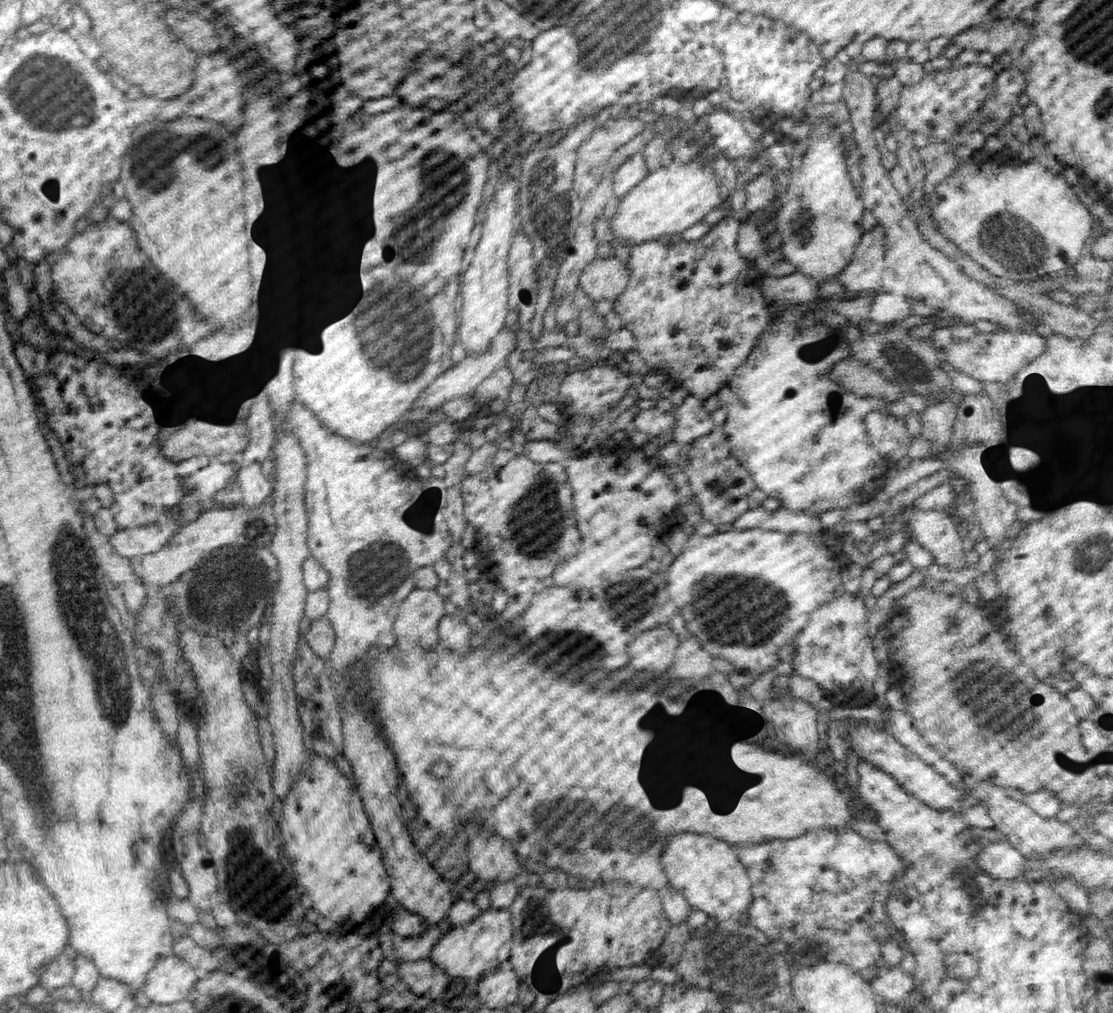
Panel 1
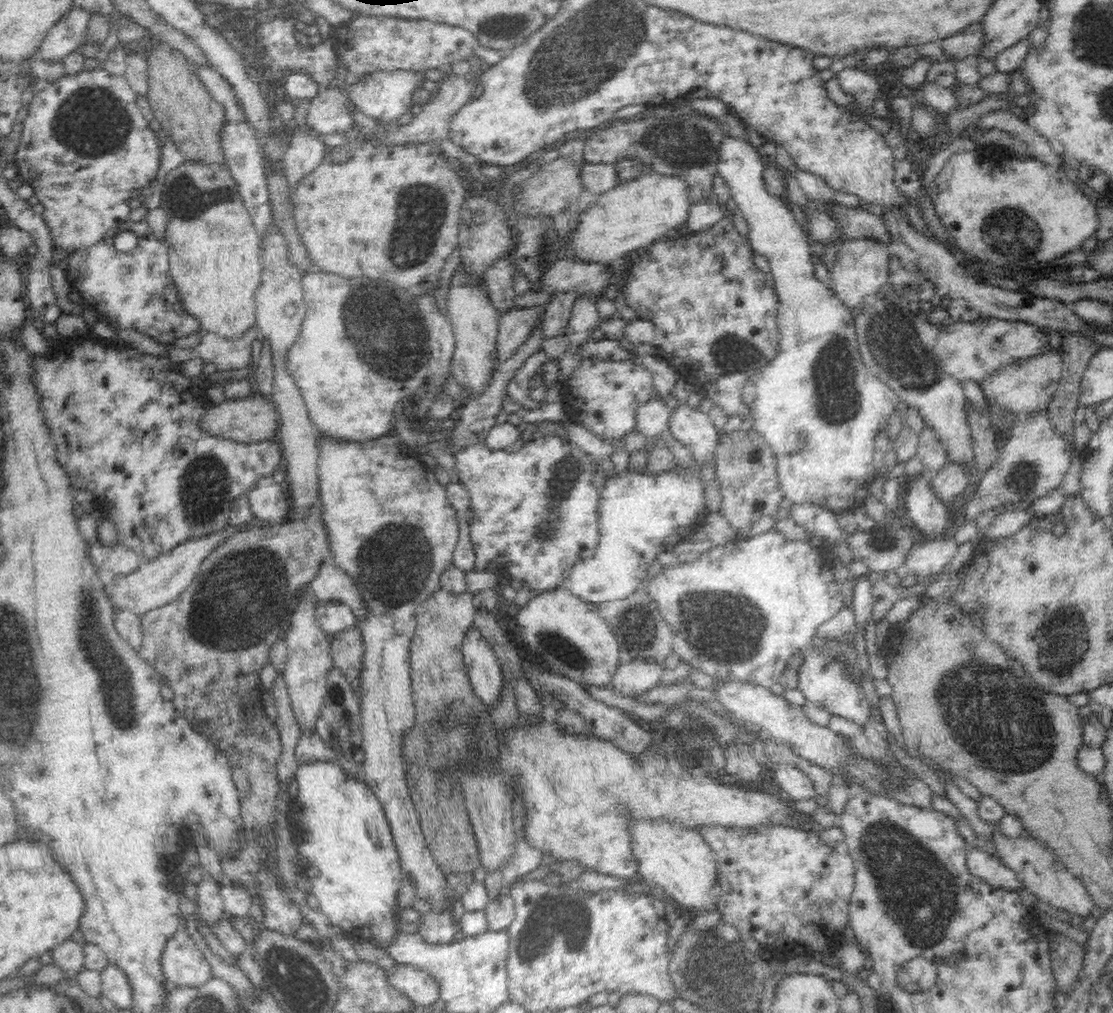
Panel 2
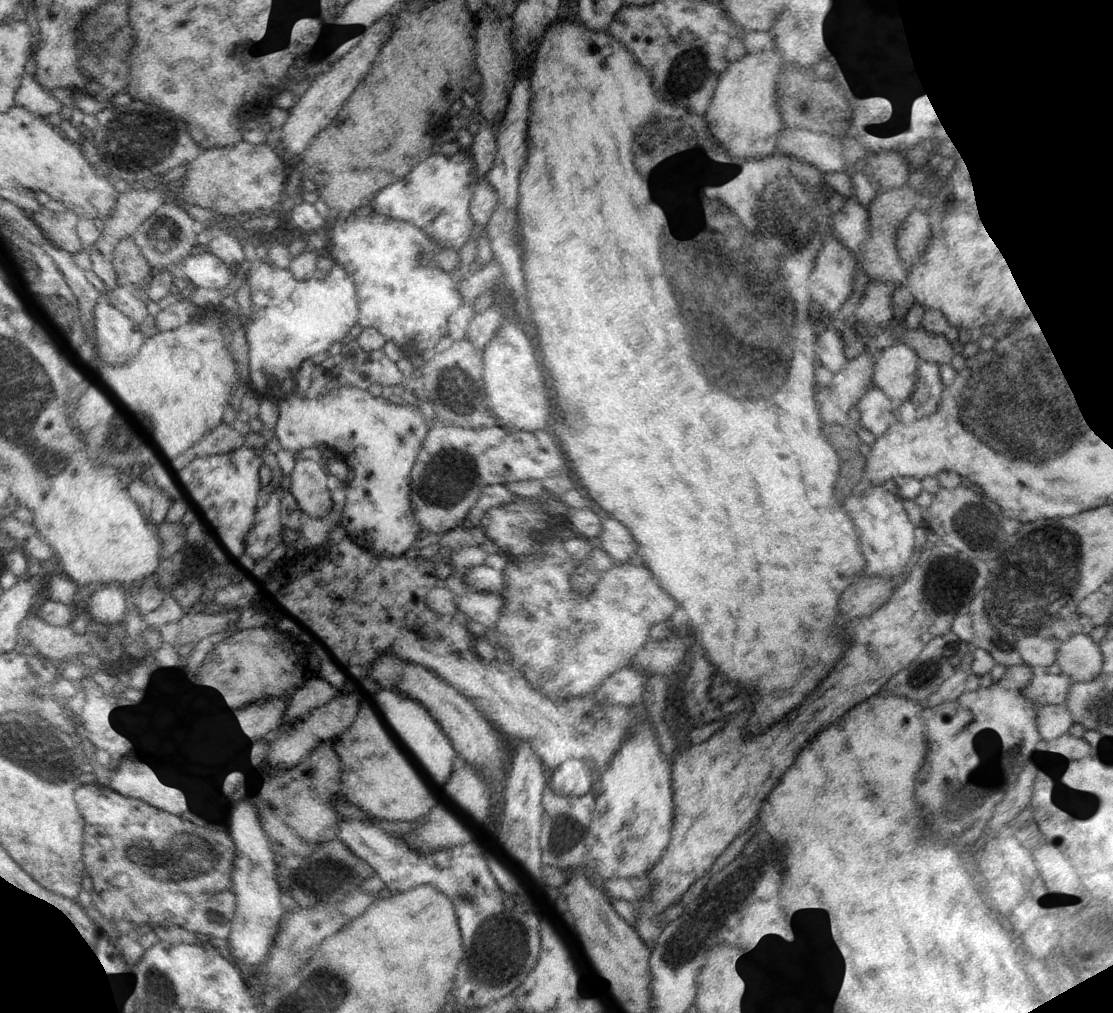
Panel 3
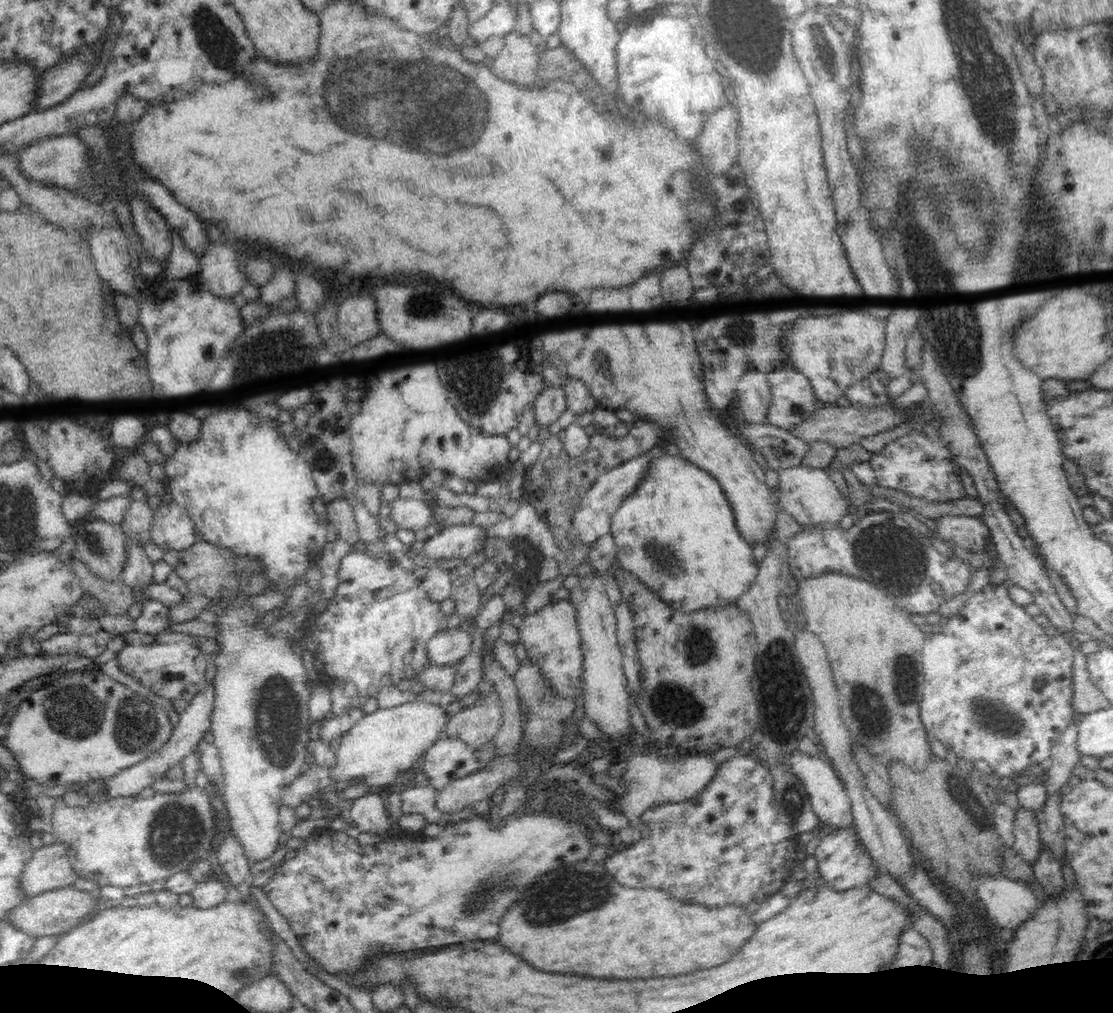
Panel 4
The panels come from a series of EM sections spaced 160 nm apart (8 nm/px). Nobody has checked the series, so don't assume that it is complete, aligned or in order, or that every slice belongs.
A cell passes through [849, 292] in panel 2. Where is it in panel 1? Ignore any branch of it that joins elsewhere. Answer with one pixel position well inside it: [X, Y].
[863, 273]

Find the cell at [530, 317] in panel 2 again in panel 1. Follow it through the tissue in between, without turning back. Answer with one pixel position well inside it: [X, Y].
[460, 380]

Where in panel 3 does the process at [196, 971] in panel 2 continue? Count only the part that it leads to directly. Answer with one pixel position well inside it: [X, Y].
[1039, 650]

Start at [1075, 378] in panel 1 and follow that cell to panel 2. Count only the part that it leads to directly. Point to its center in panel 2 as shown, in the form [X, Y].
[1030, 386]

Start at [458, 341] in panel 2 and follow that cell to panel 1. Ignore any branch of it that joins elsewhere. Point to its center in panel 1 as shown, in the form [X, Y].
[486, 309]

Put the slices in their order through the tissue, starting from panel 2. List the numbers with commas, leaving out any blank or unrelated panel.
2, 1, 4, 3

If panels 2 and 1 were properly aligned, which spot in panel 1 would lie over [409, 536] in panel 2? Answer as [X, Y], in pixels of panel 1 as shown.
[392, 546]

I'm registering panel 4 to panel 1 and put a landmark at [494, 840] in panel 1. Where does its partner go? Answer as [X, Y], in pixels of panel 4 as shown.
[512, 99]

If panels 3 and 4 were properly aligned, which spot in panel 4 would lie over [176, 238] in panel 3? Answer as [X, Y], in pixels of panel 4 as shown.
[114, 551]

